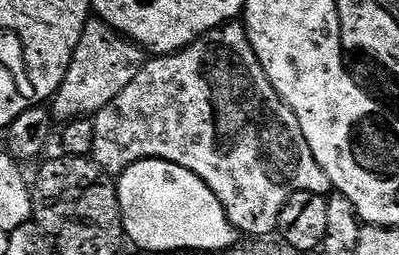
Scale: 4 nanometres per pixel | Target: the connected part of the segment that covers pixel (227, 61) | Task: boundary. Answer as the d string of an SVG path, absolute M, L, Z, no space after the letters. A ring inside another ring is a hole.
M226 22L205 32L179 52L146 59L139 74L95 113L92 122L95 146L91 158L100 168L120 174L140 160L175 162L207 182L234 229L253 236L249 238L265 238L268 232L278 231L277 223L291 194L314 192L328 197L331 192L323 166L315 162L315 154L303 138L295 110L271 86L271 78L267 78L244 27L237 22Z

